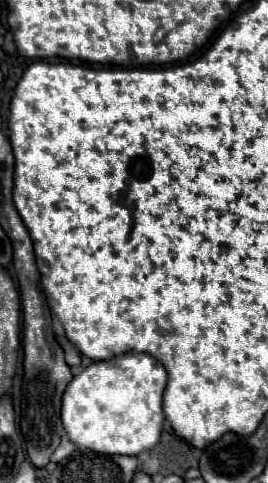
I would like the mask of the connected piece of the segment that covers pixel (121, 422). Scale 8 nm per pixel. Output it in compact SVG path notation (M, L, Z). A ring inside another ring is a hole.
M122 354L112 360L94 362L84 368L78 376L72 378L64 396L62 396L62 424L68 438L98 454L122 454L138 456L144 450L154 448L160 442L164 412L162 412L162 394L166 388L166 368L150 354Z

